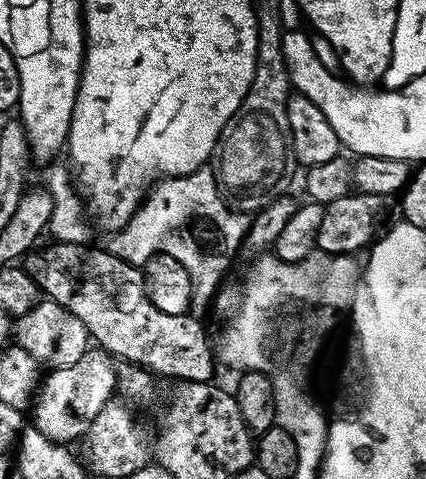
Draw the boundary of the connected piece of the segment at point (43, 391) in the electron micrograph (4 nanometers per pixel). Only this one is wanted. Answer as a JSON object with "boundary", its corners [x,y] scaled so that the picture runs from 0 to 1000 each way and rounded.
{"boundary":[[[239,729],[207,731],[181,762],[131,766],[108,777],[94,797],[77,843],[77,889],[110,916],[150,929],[174,927],[174,916],[202,910],[207,896],[228,879],[228,866],[270,831],[275,808],[272,752]]]}

